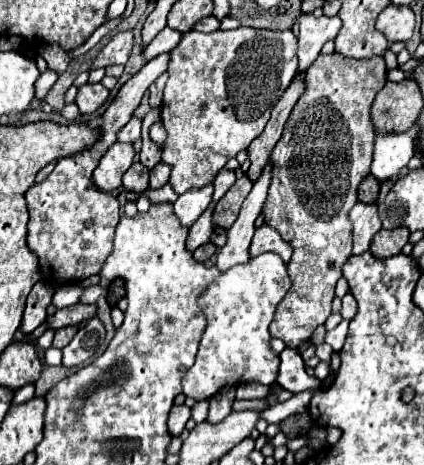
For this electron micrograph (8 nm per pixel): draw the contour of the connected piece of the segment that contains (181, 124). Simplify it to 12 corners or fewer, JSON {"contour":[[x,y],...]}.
{"contour":[[292,30],[184,32],[162,160],[176,194],[262,134]]}

